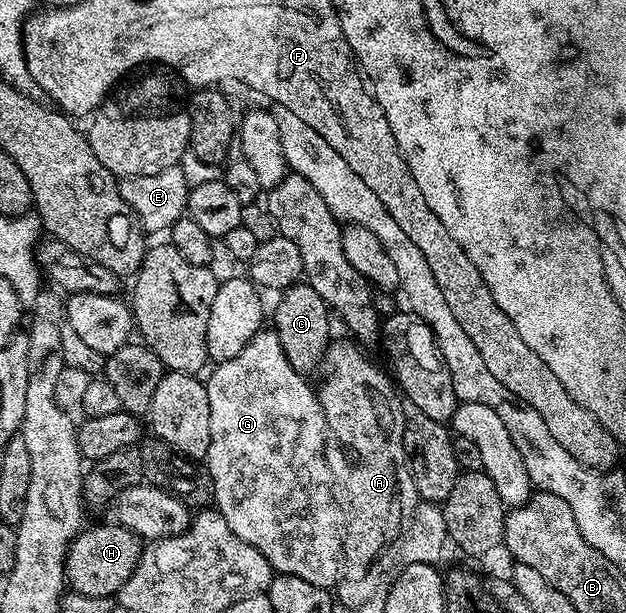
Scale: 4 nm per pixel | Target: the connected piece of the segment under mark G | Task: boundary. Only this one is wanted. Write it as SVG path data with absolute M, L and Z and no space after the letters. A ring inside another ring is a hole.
M264 327L259 333L242 347L239 355L234 359L219 362L216 369L209 377L206 377L208 386L208 398L210 399L210 451L206 458L206 476L212 481L212 499L217 513L230 523L230 531L238 535L238 539L246 539L250 547L262 551L262 555L272 564L277 574L285 577L297 577L306 579L306 583L314 583L314 587L322 587L331 590L340 579L340 571L344 560L344 535L342 532L342 518L340 509L332 495L332 472L328 469L326 455L324 454L324 412L320 406L320 399L315 388L308 386L309 378L305 374L294 371L290 367L290 359L282 351L282 343L278 339L275 328Z

